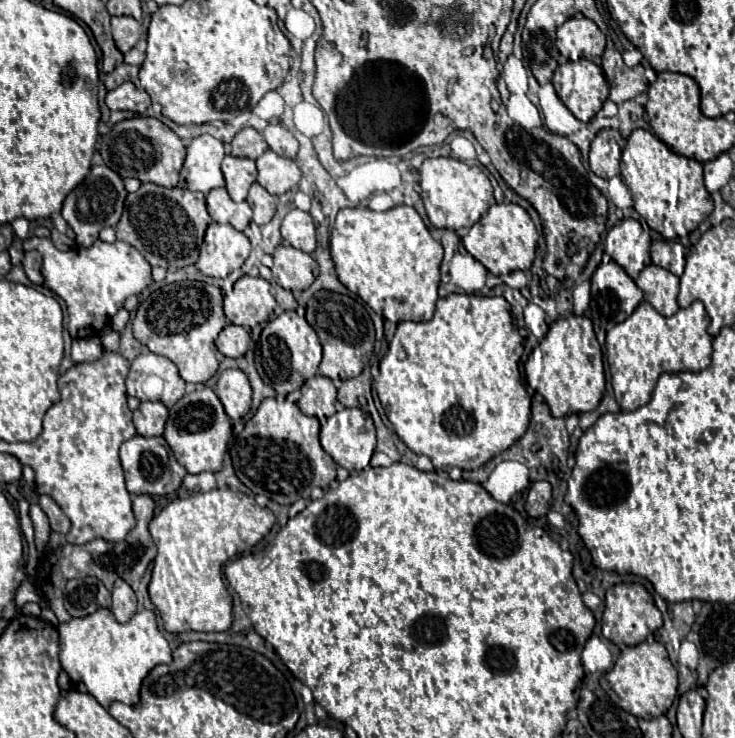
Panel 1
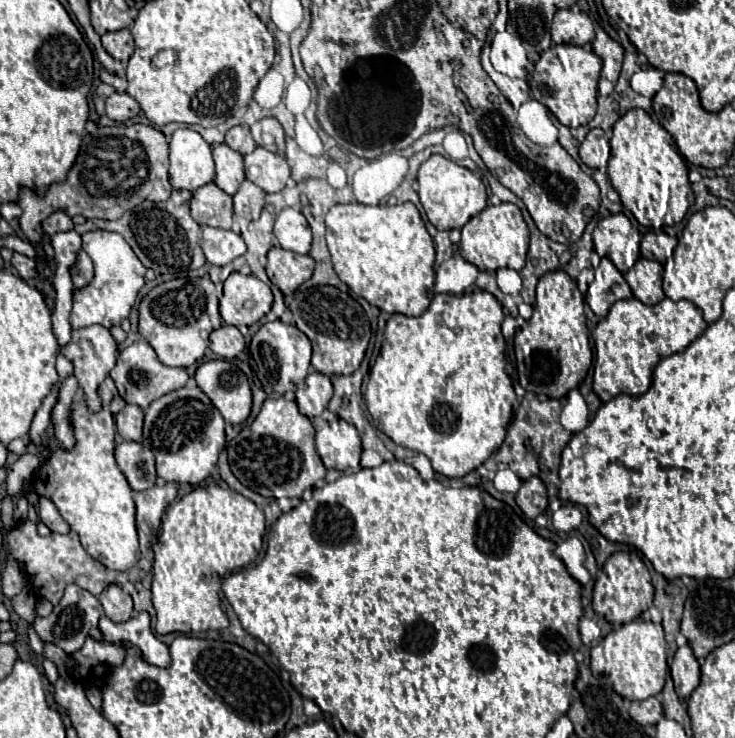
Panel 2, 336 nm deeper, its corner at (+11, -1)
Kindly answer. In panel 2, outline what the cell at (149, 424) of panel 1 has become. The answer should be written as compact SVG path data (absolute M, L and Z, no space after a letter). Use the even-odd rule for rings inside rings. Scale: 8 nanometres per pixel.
M126 405L116 415L118 435L124 441L142 441L142 421L144 421L144 411L138 405Z

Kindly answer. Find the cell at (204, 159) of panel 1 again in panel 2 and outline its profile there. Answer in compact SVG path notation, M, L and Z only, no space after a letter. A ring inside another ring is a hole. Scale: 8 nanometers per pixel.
M178 129L170 141L170 183L174 189L196 191L214 181L212 149L200 133L192 129Z

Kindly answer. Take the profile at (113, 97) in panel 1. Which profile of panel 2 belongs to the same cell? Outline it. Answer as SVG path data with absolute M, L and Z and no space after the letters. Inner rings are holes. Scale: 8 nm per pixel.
M112 93L106 99L106 115L118 123L124 123L140 113L140 105L128 93Z

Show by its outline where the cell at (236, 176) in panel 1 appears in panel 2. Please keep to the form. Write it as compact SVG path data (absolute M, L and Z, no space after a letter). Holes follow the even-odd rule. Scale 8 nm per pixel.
M220 143L212 149L214 161L216 161L216 177L214 183L226 191L228 195L234 195L240 183L246 179L244 177L244 165L242 165L242 155L228 145Z

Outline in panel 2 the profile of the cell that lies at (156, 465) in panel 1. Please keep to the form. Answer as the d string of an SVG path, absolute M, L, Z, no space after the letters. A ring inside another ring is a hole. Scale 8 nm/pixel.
M132 441L120 443L116 447L116 463L134 491L144 491L154 487L156 481L154 455L140 443Z

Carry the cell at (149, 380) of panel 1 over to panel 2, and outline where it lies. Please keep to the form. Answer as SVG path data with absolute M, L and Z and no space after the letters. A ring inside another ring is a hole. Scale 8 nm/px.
M136 341L136 343L120 349L118 363L116 363L116 367L112 369L110 377L114 379L120 397L122 397L126 403L138 405L138 407L142 407L142 409L146 409L154 399L160 399L162 395L166 395L166 393L170 393L170 391L174 391L174 389L184 387L186 381L188 381L186 369L168 367L168 365L160 363L158 357L156 357L156 351L152 349L152 345L150 345L148 341Z

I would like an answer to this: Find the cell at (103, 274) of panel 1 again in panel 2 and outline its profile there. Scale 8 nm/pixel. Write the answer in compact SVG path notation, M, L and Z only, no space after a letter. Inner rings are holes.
M90 231L84 233L82 239L84 239L84 251L94 261L94 281L74 293L70 325L72 329L90 327L90 325L104 325L110 329L114 325L120 325L122 319L130 315L138 291L144 287L146 267L134 255L134 251L124 241L124 237L120 237L120 233Z

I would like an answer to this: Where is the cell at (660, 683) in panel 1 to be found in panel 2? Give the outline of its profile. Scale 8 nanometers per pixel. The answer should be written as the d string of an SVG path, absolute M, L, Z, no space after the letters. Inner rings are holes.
M634 619L618 629L612 629L596 647L592 647L590 657L592 675L630 701L658 695L669 675L664 629L660 623L644 619Z

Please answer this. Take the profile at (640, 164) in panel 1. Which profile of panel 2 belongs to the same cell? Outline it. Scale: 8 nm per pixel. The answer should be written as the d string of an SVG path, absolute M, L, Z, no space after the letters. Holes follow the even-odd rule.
M630 109L614 123L610 149L610 185L618 191L622 205L638 219L638 223L652 229L680 223L694 203L694 193L688 181L688 167L676 151L672 135L644 109Z

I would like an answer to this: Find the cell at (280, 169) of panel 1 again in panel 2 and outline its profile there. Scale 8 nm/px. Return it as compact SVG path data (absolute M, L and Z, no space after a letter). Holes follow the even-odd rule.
M256 147L250 155L244 155L244 169L246 179L262 187L266 193L282 191L290 179L290 167L286 159L264 147Z

